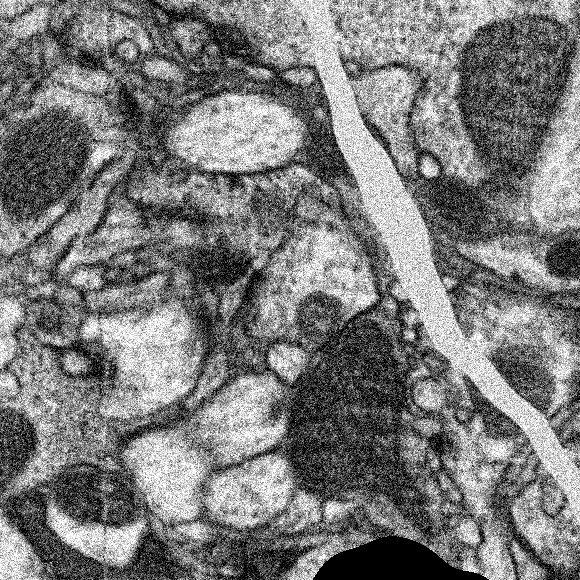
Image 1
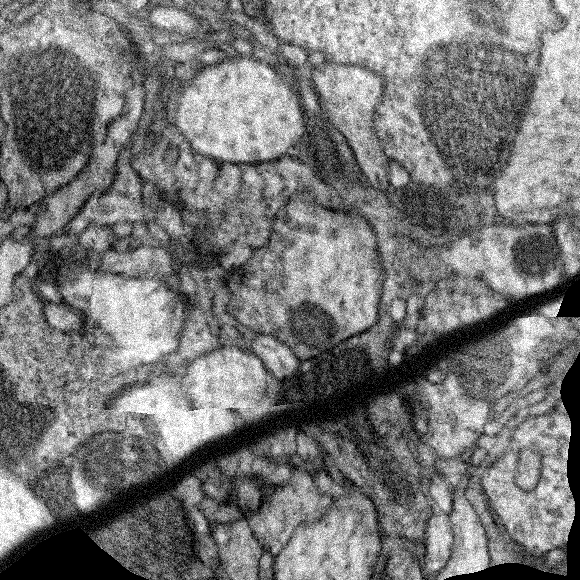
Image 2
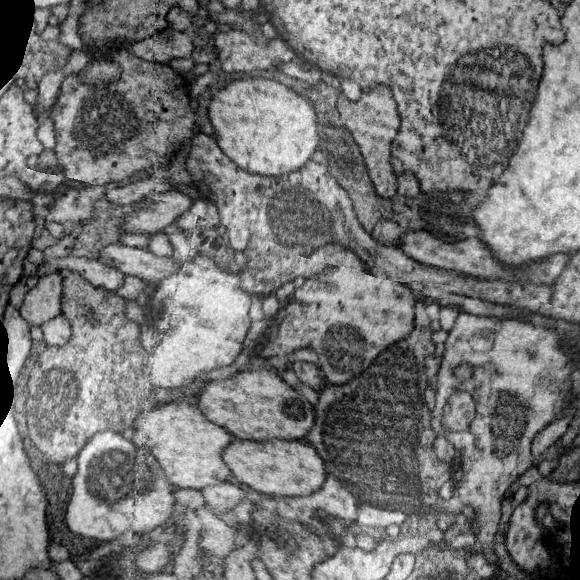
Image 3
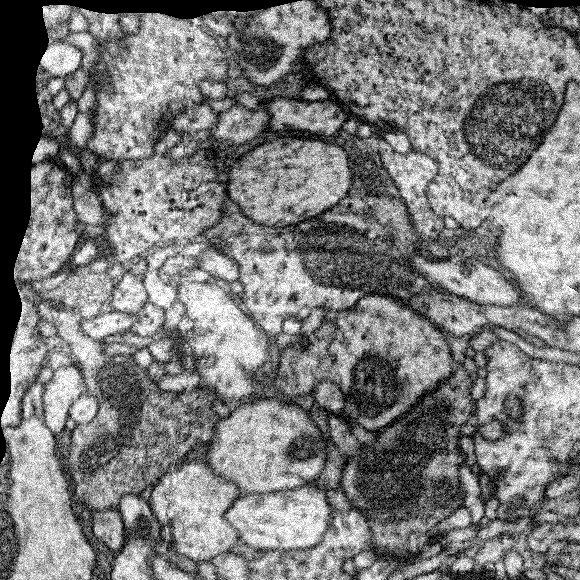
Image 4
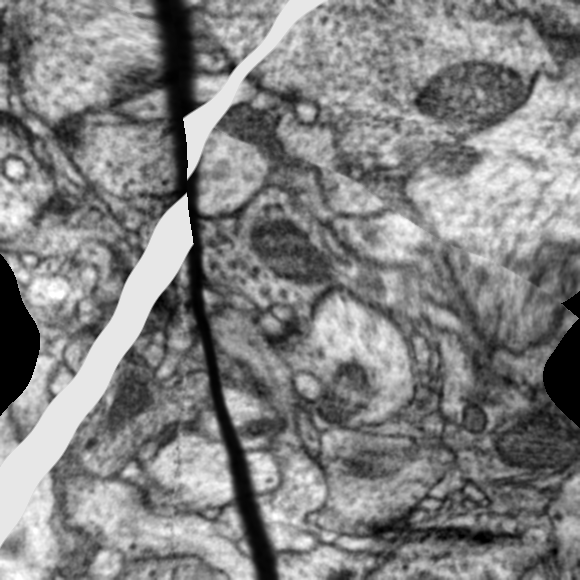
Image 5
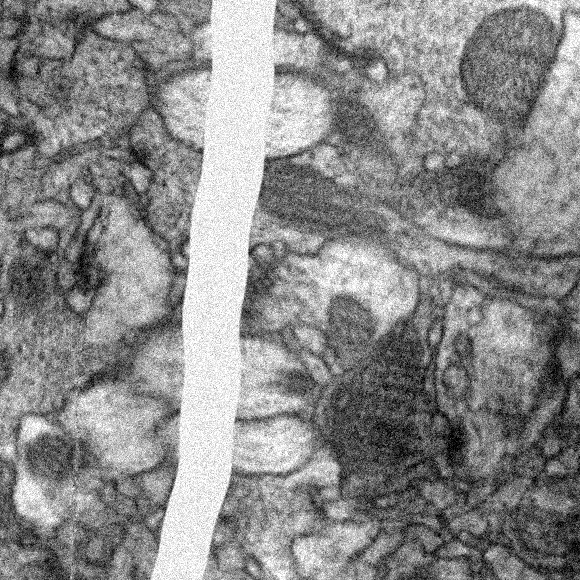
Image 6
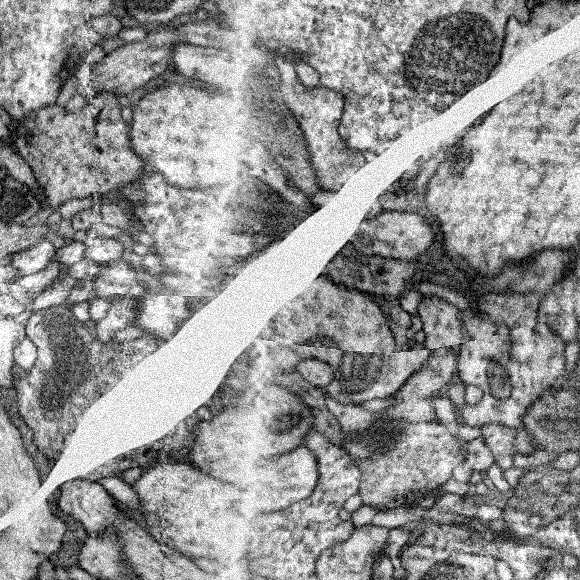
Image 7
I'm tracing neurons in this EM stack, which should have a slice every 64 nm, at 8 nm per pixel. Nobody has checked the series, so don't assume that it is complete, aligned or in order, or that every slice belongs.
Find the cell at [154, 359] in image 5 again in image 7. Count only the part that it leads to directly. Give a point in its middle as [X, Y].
[100, 306]

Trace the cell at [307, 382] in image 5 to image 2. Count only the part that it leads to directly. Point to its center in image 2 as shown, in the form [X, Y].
[284, 361]

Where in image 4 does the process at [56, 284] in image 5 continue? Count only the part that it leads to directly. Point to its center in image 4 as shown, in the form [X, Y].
[110, 323]

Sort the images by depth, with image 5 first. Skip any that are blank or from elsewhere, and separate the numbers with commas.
5, 7, 4, 6, 3, 1, 2

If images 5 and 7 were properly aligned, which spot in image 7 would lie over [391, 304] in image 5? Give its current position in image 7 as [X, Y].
[368, 288]

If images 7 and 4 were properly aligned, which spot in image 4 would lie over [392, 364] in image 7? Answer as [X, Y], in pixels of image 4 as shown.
[400, 393]

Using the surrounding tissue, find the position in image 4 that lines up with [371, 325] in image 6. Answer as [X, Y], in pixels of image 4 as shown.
[399, 382]

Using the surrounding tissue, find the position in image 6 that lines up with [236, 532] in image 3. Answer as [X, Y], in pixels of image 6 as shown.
[226, 522]

